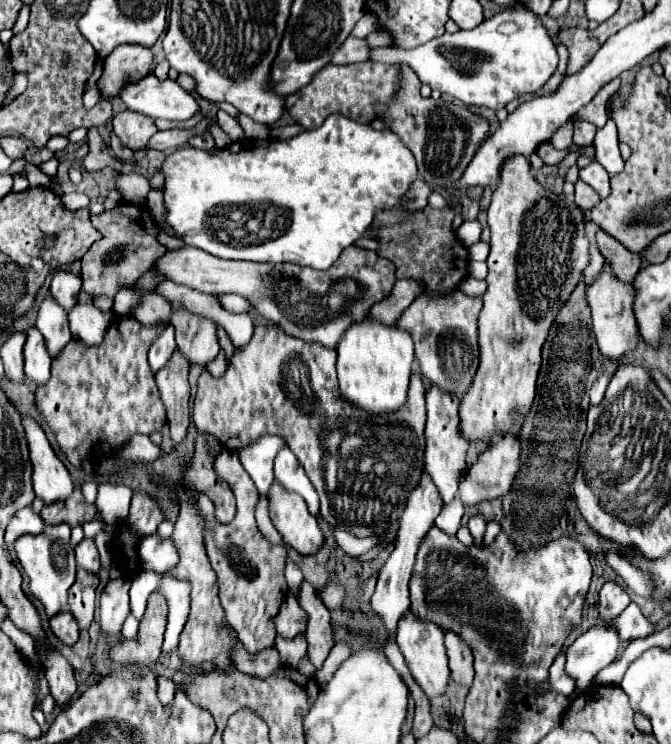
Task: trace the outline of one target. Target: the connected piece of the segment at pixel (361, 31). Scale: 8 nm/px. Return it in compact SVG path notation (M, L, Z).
M366 12L352 30L351 35L360 39L366 38L378 29L377 18L374 14Z

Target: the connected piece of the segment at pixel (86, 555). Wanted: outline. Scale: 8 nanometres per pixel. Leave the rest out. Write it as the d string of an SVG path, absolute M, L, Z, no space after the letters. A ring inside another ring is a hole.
M82 539L78 545L76 545L76 563L90 571L90 573L98 573L100 569L100 555L98 555L98 549L94 545L94 539Z

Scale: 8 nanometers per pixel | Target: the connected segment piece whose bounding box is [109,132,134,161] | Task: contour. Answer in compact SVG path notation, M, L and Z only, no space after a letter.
M111 132L110 135L109 147L112 152L122 160L129 161L133 158L134 152L127 146L123 145L114 132Z

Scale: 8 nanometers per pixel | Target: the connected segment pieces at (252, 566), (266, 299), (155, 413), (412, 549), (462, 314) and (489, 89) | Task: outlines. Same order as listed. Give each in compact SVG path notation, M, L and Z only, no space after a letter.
M222 451L216 457L216 473L228 481L236 497L236 517L228 525L216 525L212 515L208 515L208 541L206 551L212 563L212 569L218 575L220 583L220 603L226 613L228 625L236 631L238 639L250 653L268 649L274 645L276 627L274 617L280 611L280 603L288 593L284 579L286 567L286 549L282 545L272 545L260 531L254 519L254 507L258 503L258 491L238 461L234 451Z
M350 245L340 259L326 271L302 267L296 263L254 263L254 261L228 261L212 257L200 249L180 247L164 253L154 263L156 275L174 283L192 287L200 293L222 295L236 293L250 301L250 305L274 321L292 337L306 343L320 343L336 347L344 335L344 327L360 321L374 303L386 299L396 283L392 261L378 257L376 251Z
M116 317L106 329L104 341L100 345L88 347L86 343L72 339L52 361L52 377L46 385L38 387L36 407L44 415L50 431L56 435L60 449L74 467L80 467L82 457L110 455L112 451L118 451L128 441L128 437L136 433L150 435L154 431L162 431L162 425L166 425L166 409L160 401L154 375L146 361L146 353L152 341L164 329L166 323L144 327L132 317Z
M422 473L422 479L418 483L418 487L408 495L406 501L406 509L404 515L400 519L400 529L396 533L396 547L392 551L392 555L388 557L386 565L382 567L380 575L378 575L378 583L376 583L376 591L372 595L372 609L382 617L382 623L386 625L386 629L390 633L396 631L398 619L408 611L410 607L410 593L408 593L408 581L414 569L414 559L416 559L416 551L422 543L422 539L426 537L426 533L430 531L430 527L434 525L434 519L440 515L442 509L442 497L434 485L434 481L430 479L430 475Z
M458 291L456 297L448 297L448 301L428 301L428 297L424 297L424 293L422 293L412 301L412 305L398 319L398 327L408 331L414 339L416 359L420 361L422 375L432 385L436 385L448 393L454 393L458 397L464 397L464 393L472 385L472 379L478 369L478 353L480 353L480 349L478 349L478 315L480 315L480 309L482 309L482 299L468 297L462 291Z
M516 5L516 9L508 9L486 19L476 29L444 33L414 49L394 45L372 49L372 61L408 65L416 77L432 89L448 93L466 105L490 107L496 111L514 97L540 89L556 71L558 55L554 41L538 15L528 11L524 5Z

